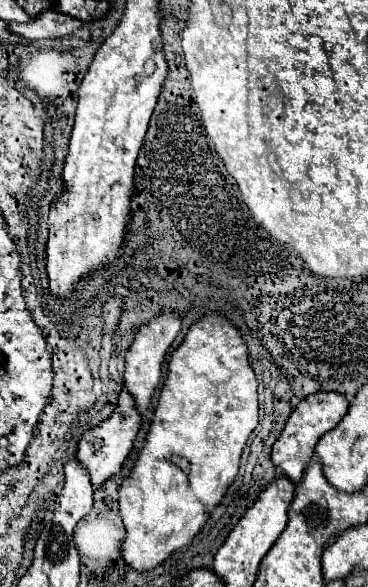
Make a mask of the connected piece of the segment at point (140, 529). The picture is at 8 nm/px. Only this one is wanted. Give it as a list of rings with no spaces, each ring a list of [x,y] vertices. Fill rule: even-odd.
[[[220,315],[202,317],[190,327],[182,345],[168,363],[168,379],[162,387],[146,445],[138,455],[132,473],[120,487],[120,517],[126,527],[126,539],[120,545],[124,563],[138,571],[152,571],[170,555],[192,543],[206,525],[210,513],[220,505],[234,477],[238,475],[240,455],[258,425],[256,375],[248,365],[248,349],[238,329]]]

